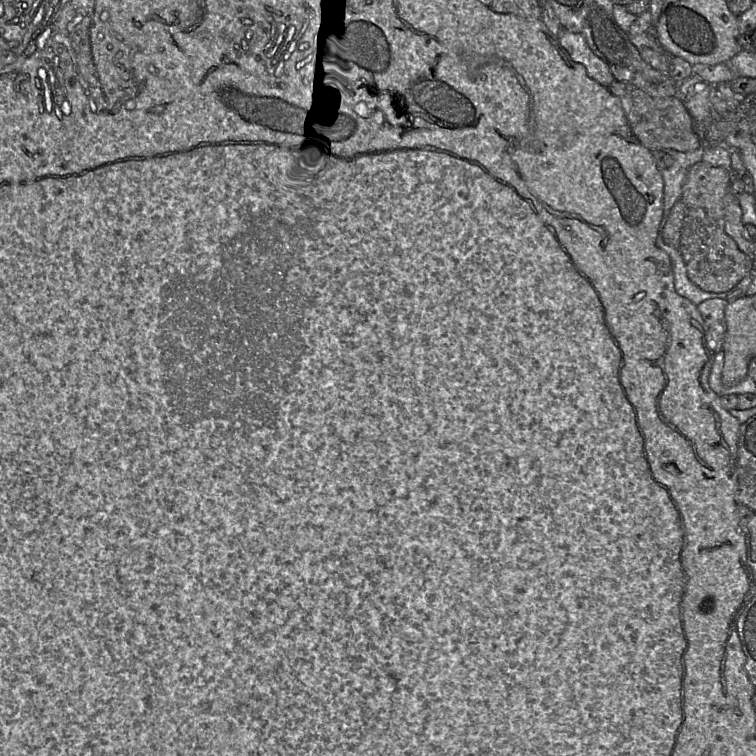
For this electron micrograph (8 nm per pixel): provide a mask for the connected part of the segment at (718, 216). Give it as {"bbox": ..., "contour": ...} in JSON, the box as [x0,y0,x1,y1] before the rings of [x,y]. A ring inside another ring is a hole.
{"bbox":[679,161,755,292],"contour":[[[700,161],[689,169],[682,187],[685,218],[679,249],[688,278],[705,292],[728,292],[745,276],[755,274],[755,263],[725,231],[724,198],[731,191],[733,178],[730,170]]]}

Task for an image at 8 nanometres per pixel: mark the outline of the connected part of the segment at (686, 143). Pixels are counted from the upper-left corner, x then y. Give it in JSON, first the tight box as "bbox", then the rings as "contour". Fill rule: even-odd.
{"bbox":[607,80,700,152],"contour":[[[616,80],[607,89],[620,99],[632,132],[650,151],[674,149],[690,152],[699,148],[700,139],[693,129],[693,119],[679,96],[653,98],[632,84]]]}

